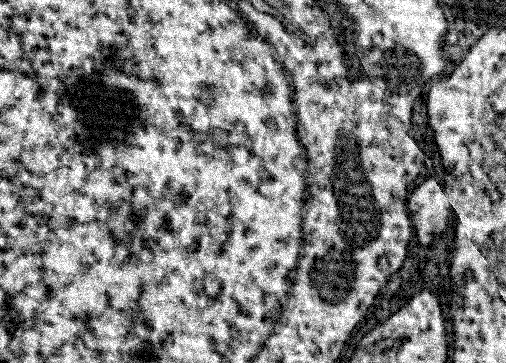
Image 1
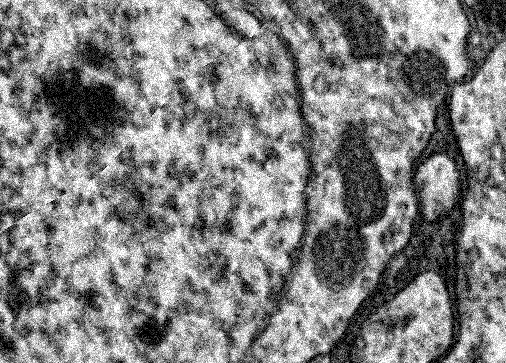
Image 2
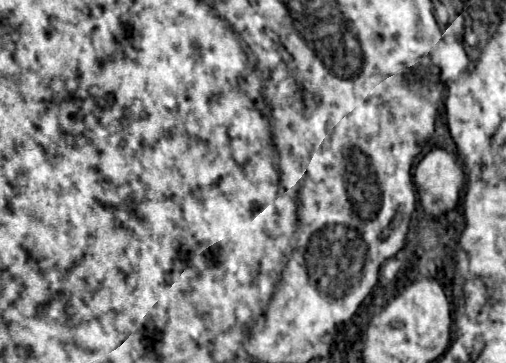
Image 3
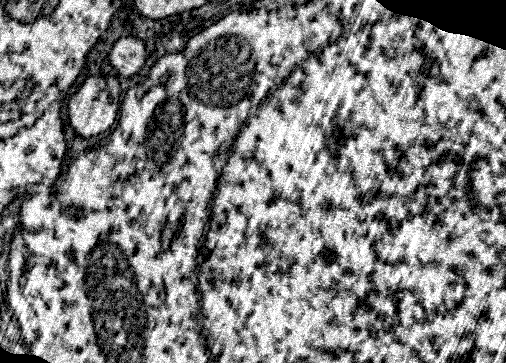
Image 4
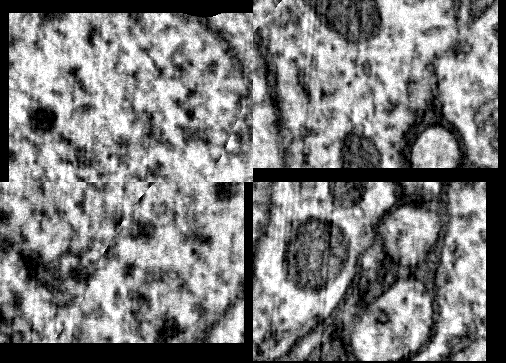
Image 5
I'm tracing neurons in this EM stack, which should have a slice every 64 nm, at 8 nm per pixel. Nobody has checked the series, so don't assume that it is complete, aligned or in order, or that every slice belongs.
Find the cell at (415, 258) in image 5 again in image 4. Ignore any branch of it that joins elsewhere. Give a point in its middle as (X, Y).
(127, 57)

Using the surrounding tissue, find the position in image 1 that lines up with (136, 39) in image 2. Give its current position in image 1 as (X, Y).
(159, 42)

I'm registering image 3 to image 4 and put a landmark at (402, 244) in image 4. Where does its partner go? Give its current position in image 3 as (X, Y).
(81, 192)

